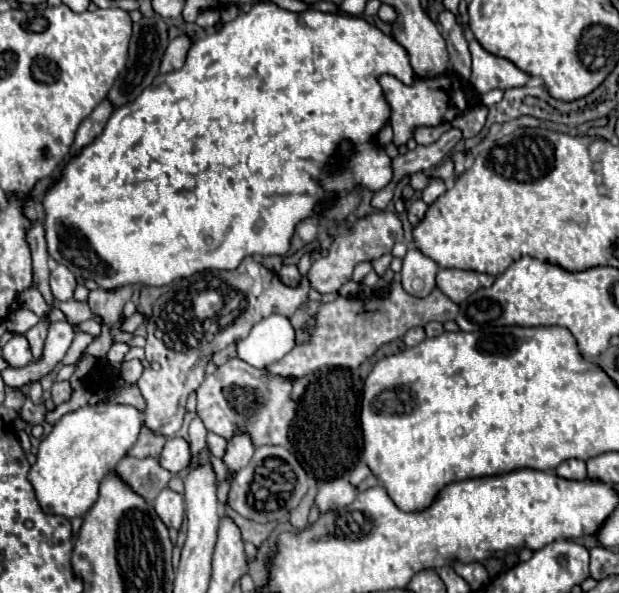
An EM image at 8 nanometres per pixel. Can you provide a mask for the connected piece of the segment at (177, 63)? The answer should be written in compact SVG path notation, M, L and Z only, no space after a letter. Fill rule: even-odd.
M176 37L170 41L168 49L166 49L166 55L162 59L162 65L160 65L160 73L170 73L170 71L176 71L184 65L184 59L186 59L186 53L190 49L192 41L188 37Z

